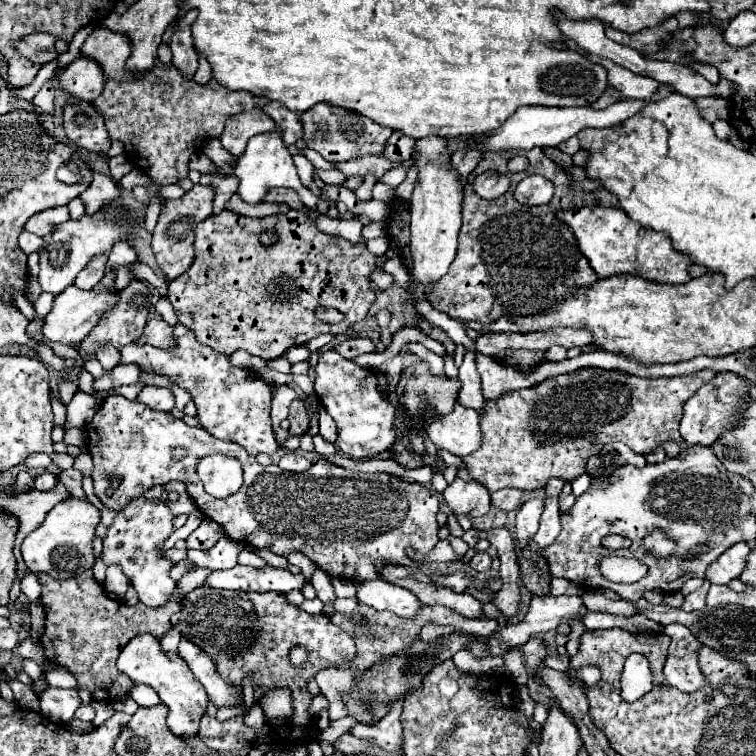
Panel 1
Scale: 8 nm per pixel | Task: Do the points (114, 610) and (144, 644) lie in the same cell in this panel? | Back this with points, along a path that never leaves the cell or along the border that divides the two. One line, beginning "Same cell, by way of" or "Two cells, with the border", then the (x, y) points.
Two cells, with the border (119, 657), (121, 647), (127, 645), (137, 635), (148, 633), (160, 640)

